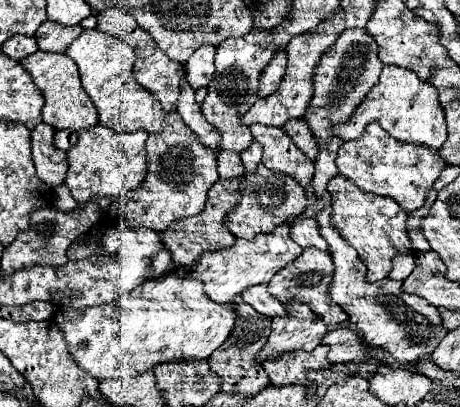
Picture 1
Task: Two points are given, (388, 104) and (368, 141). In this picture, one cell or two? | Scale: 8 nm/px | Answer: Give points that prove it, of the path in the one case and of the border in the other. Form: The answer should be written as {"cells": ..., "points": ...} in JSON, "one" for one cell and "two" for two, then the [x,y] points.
{"cells":"two","points":[[343,141],[358,138],[365,132],[365,128],[371,122],[377,121],[393,138],[401,142],[422,144],[438,151]]}

